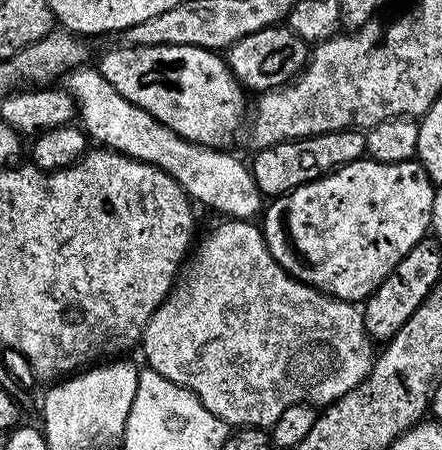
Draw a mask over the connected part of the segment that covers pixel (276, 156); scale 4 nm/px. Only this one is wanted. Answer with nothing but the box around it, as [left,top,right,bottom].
[249,129,367,199]

